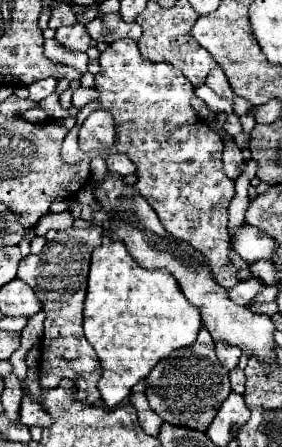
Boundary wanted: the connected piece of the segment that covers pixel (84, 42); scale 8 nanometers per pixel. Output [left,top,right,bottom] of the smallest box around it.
[56,22,92,52]

